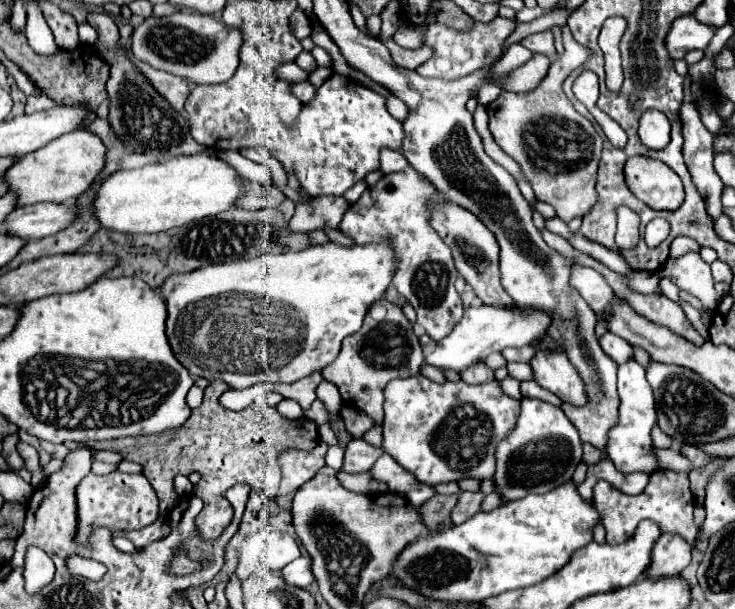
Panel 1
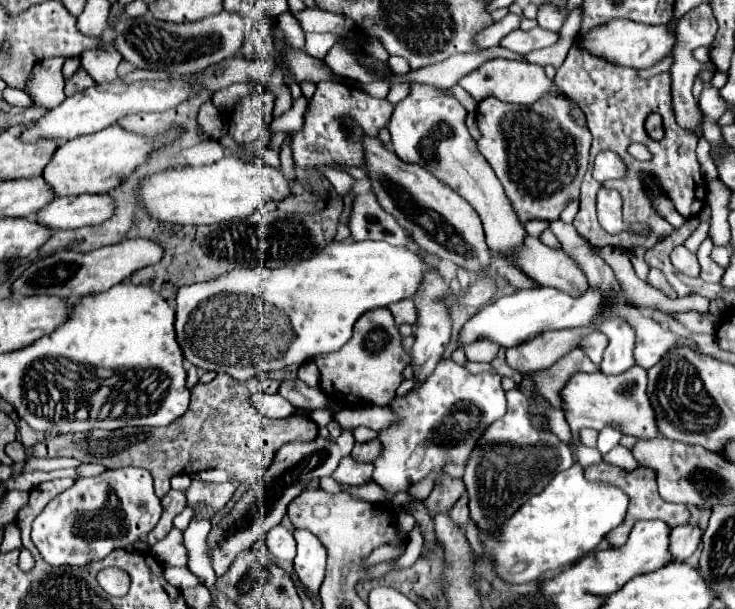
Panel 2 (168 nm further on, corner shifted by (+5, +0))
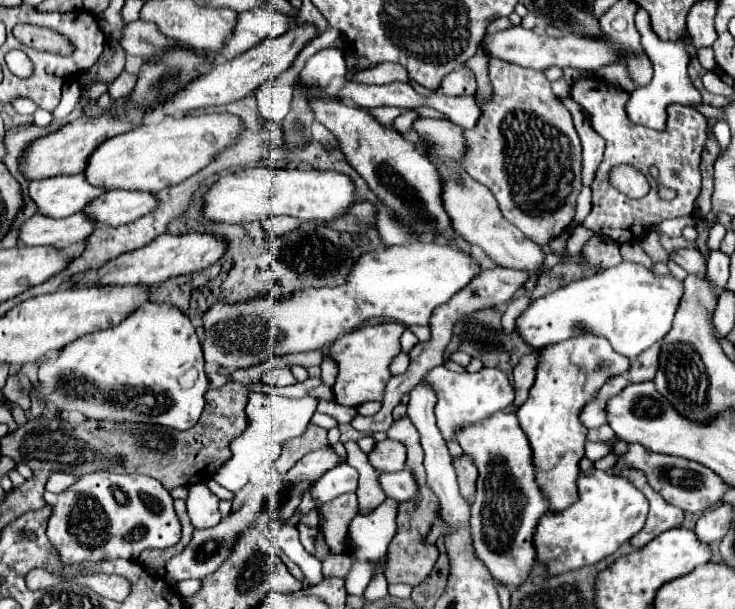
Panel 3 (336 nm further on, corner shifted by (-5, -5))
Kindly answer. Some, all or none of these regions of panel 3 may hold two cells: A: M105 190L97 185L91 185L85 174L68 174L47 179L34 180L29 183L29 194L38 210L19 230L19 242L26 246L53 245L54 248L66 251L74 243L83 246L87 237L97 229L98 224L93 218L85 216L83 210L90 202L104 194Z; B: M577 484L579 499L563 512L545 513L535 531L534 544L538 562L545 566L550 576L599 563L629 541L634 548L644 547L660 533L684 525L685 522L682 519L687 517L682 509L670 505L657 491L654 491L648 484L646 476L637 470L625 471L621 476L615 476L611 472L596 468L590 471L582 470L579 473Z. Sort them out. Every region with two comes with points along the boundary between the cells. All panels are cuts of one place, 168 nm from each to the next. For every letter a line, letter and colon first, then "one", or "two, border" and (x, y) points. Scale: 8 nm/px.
A: two, border (82, 212), (78, 211), (68, 216), (60, 217), (37, 213)
B: two, border (620, 476), (627, 478), (640, 490), (648, 502), (646, 520), (630, 541)

